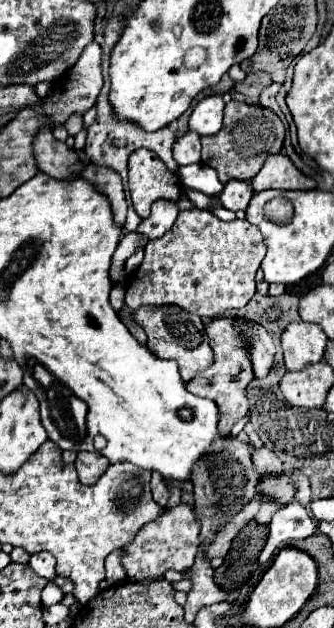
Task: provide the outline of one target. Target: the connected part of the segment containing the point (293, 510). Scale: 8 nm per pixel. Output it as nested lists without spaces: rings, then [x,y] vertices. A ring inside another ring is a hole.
[[[291,501],[273,515],[273,521],[269,523],[269,539],[257,561],[261,565],[267,563],[281,543],[291,539],[305,539],[315,531],[317,521],[305,511],[305,507],[301,507],[297,501]]]

